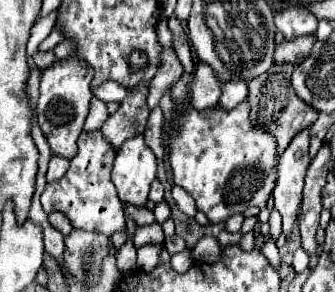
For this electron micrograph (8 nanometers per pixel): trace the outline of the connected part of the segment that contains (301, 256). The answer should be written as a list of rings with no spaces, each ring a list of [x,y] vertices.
[[[299,248],[293,256],[293,268],[295,272],[305,272],[307,266],[309,266],[309,254],[303,248]]]

